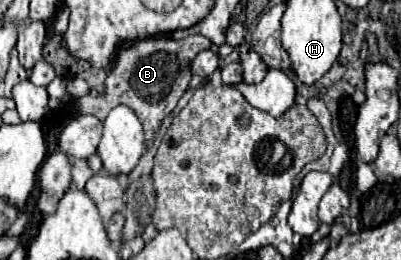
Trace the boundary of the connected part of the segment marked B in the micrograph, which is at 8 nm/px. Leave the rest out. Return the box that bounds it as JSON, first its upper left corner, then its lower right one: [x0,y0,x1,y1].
[75,35,211,147]

